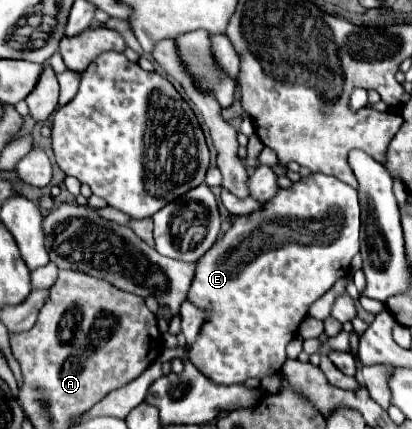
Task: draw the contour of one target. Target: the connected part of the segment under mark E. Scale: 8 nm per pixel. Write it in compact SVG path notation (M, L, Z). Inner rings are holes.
M311 174L295 182L293 188L279 190L263 210L237 216L223 240L199 258L187 296L195 306L209 312L189 356L195 368L211 378L211 382L225 386L281 372L287 360L285 346L297 336L299 322L307 316L309 306L339 278L349 274L351 258L359 252L359 228L361 208L357 190L327 174Z

